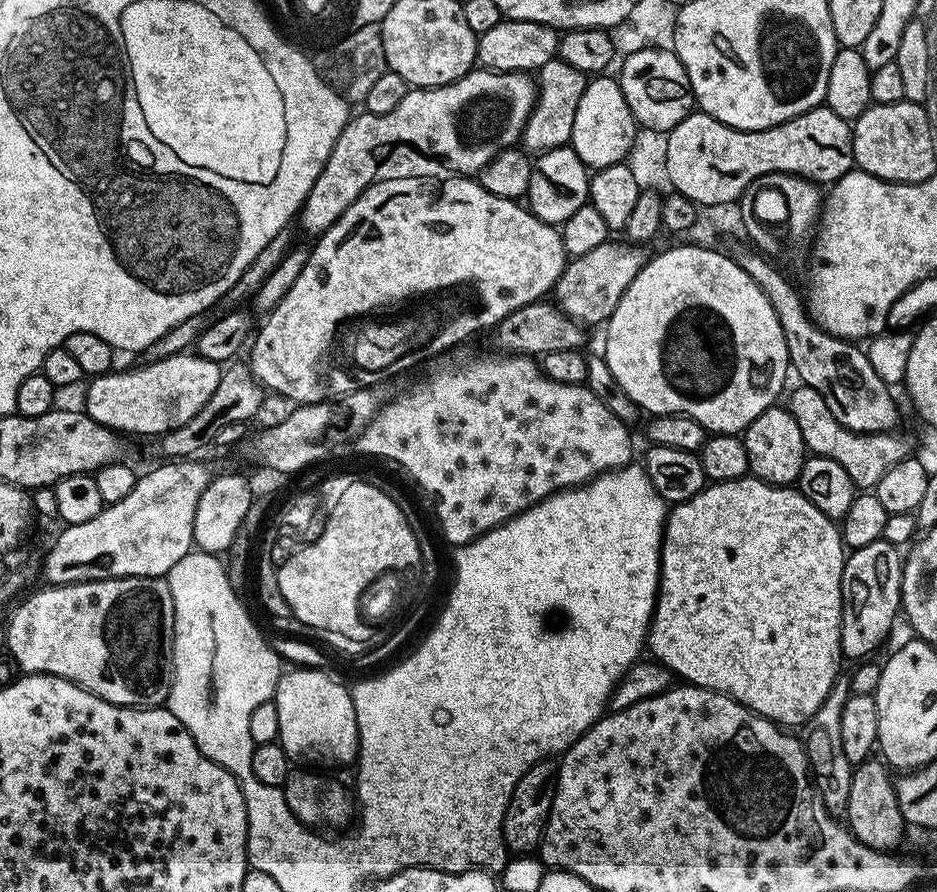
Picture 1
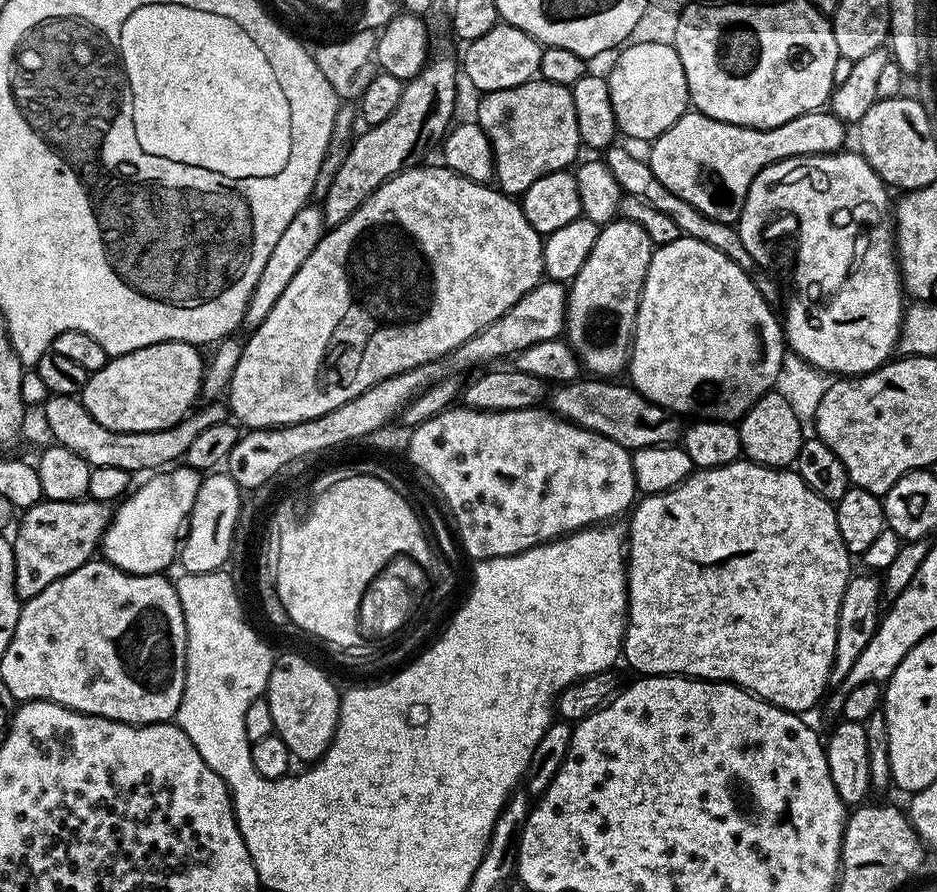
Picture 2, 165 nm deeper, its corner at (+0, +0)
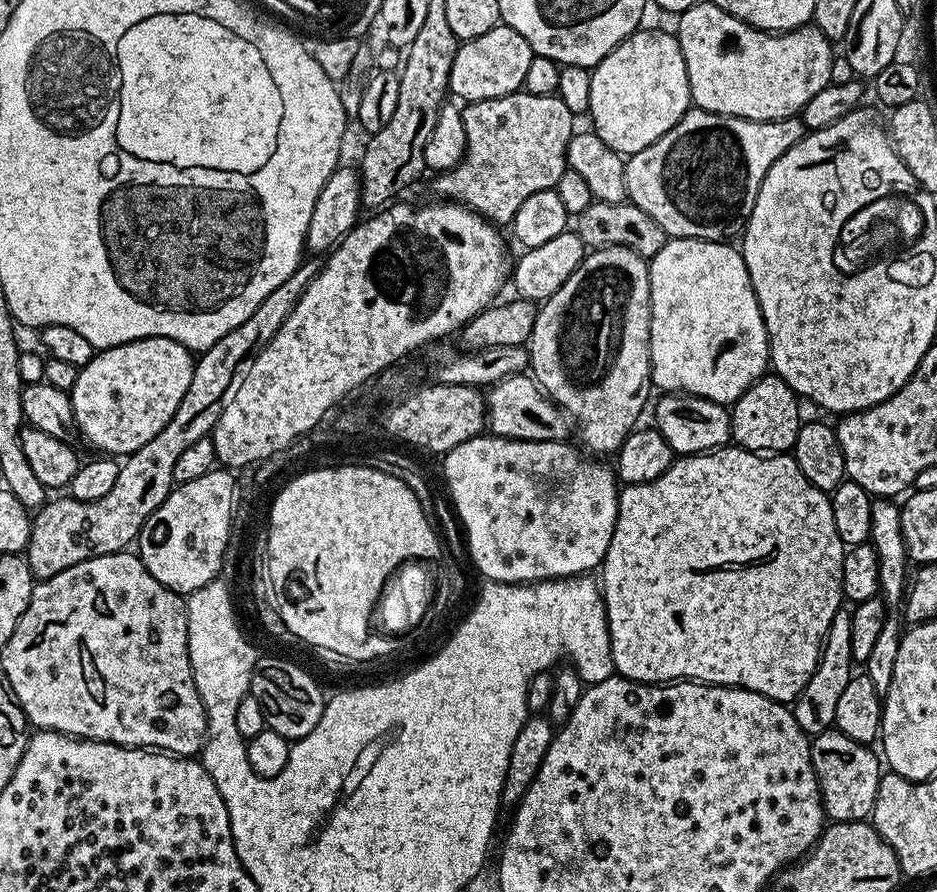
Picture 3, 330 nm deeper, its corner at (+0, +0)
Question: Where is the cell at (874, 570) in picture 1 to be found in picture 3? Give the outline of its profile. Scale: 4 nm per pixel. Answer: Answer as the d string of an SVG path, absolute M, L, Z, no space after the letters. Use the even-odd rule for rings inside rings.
M841 606L834 614L834 622L830 622L830 630L824 636L820 661L810 682L806 682L806 686L798 693L791 705L798 726L802 726L802 730L809 738L827 732L835 725L834 710L838 710L838 701L846 691L846 682L850 682L853 678L854 661L850 650L851 625L851 611L847 607Z

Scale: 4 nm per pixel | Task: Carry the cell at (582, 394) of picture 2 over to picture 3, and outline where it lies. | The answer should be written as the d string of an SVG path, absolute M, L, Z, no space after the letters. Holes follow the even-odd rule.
M531 375L508 376L491 385L486 392L486 424L491 435L505 436L511 440L546 442L547 440L567 441L570 417L563 408L544 393Z

